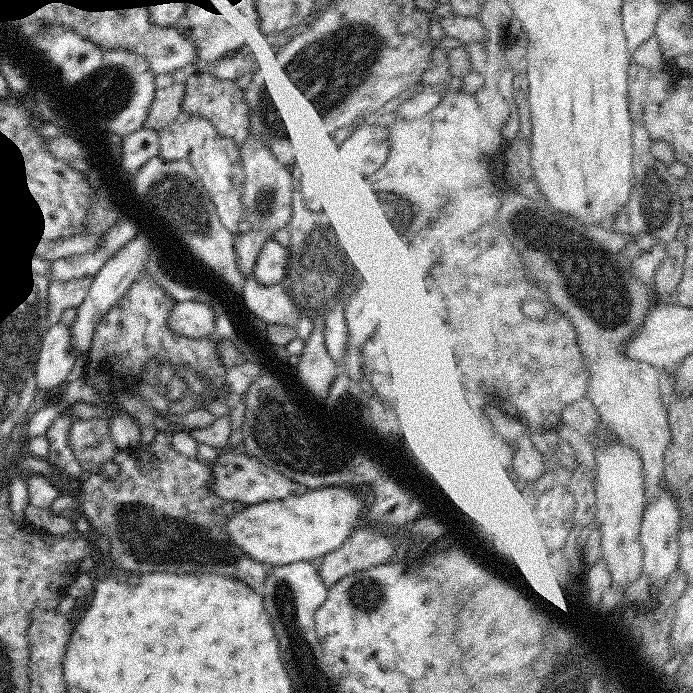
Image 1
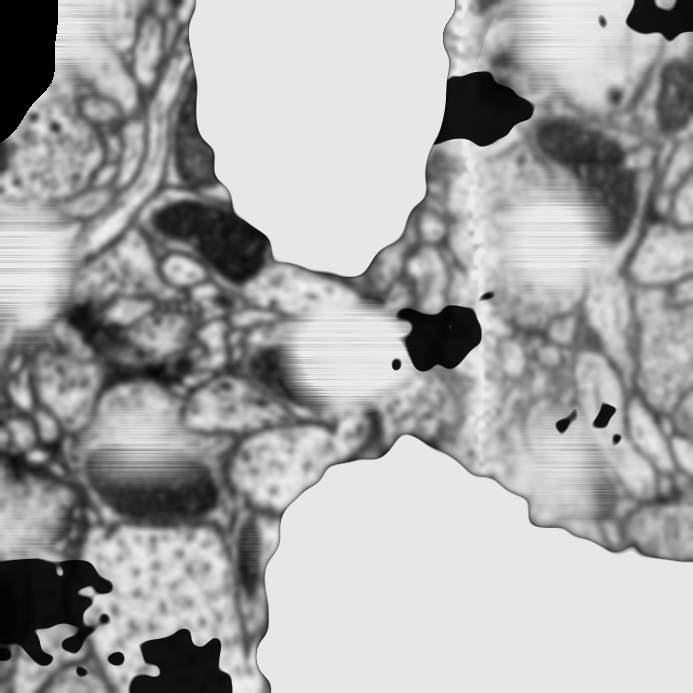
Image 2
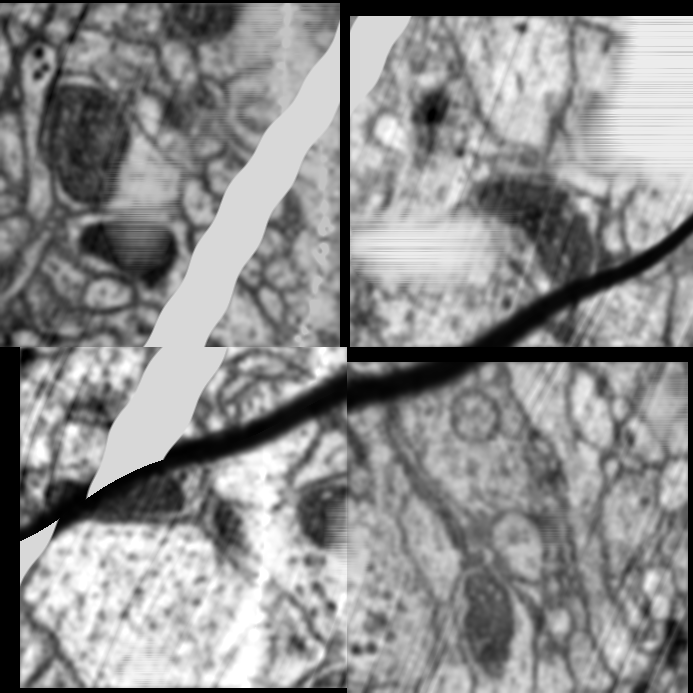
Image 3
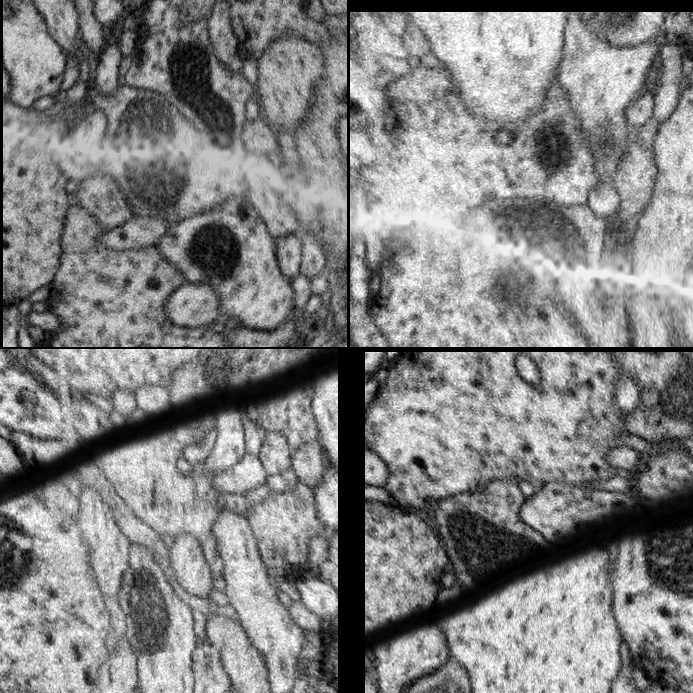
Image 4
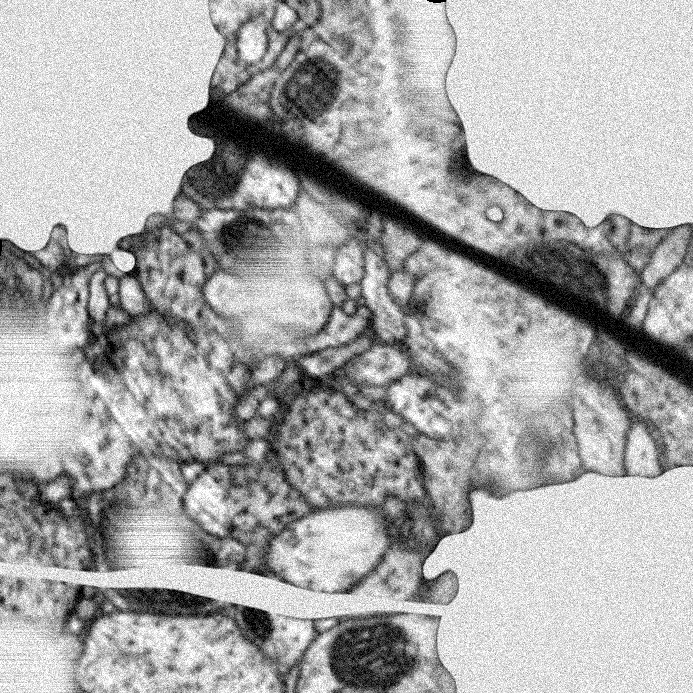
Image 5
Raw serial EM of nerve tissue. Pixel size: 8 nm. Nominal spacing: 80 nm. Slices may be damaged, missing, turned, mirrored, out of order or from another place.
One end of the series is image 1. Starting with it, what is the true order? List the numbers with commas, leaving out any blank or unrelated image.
1, 2, 3, 5, 4

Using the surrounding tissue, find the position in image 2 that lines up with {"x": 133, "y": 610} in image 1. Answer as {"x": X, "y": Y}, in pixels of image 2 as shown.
{"x": 117, "y": 562}

